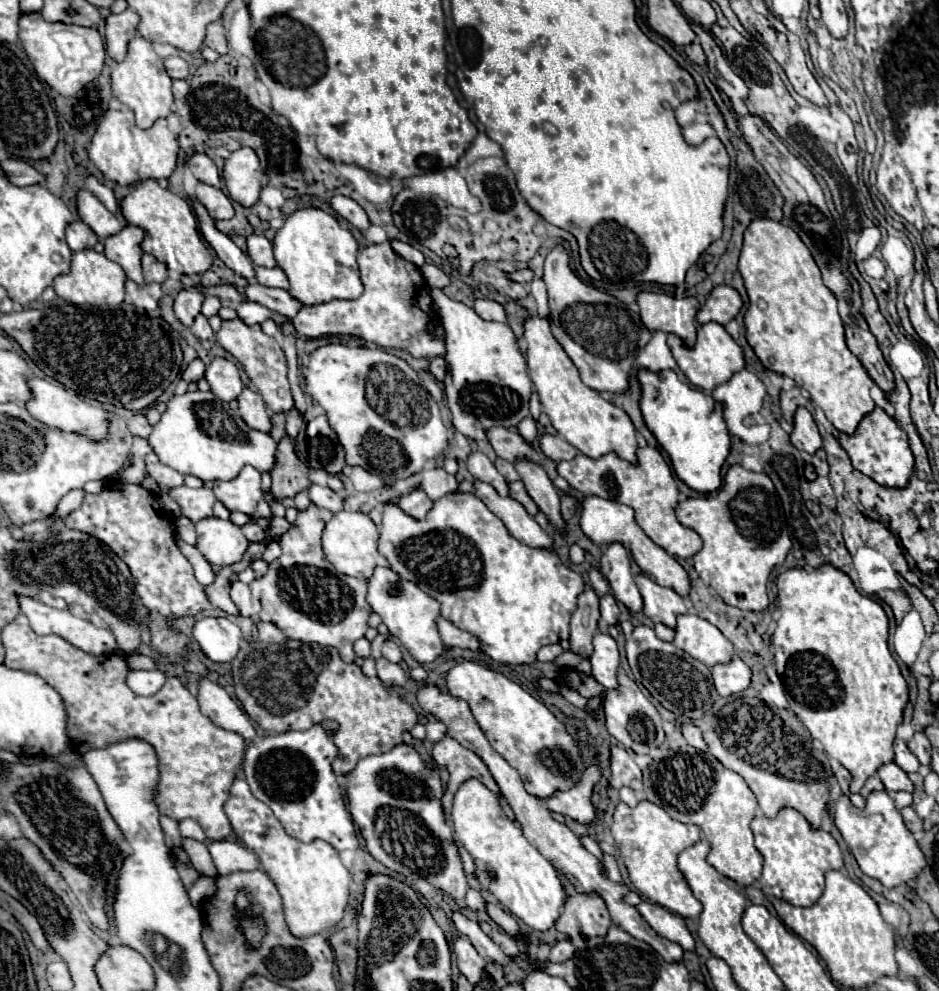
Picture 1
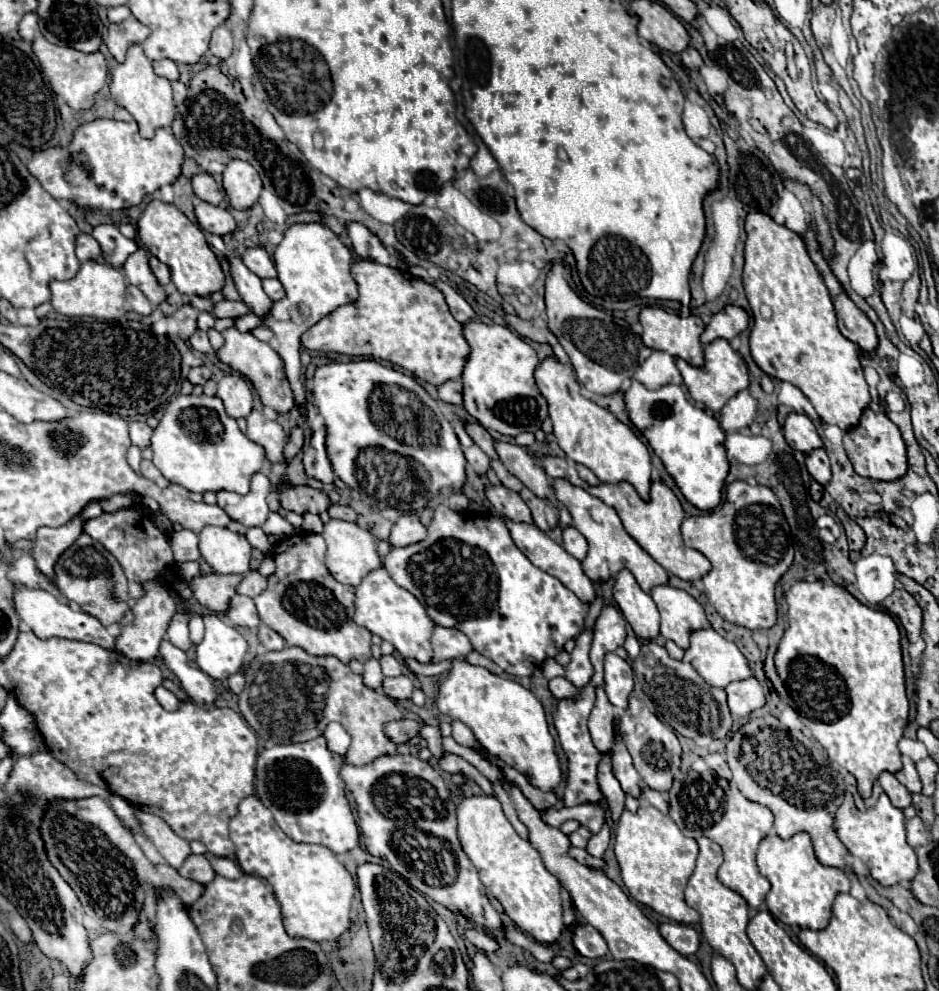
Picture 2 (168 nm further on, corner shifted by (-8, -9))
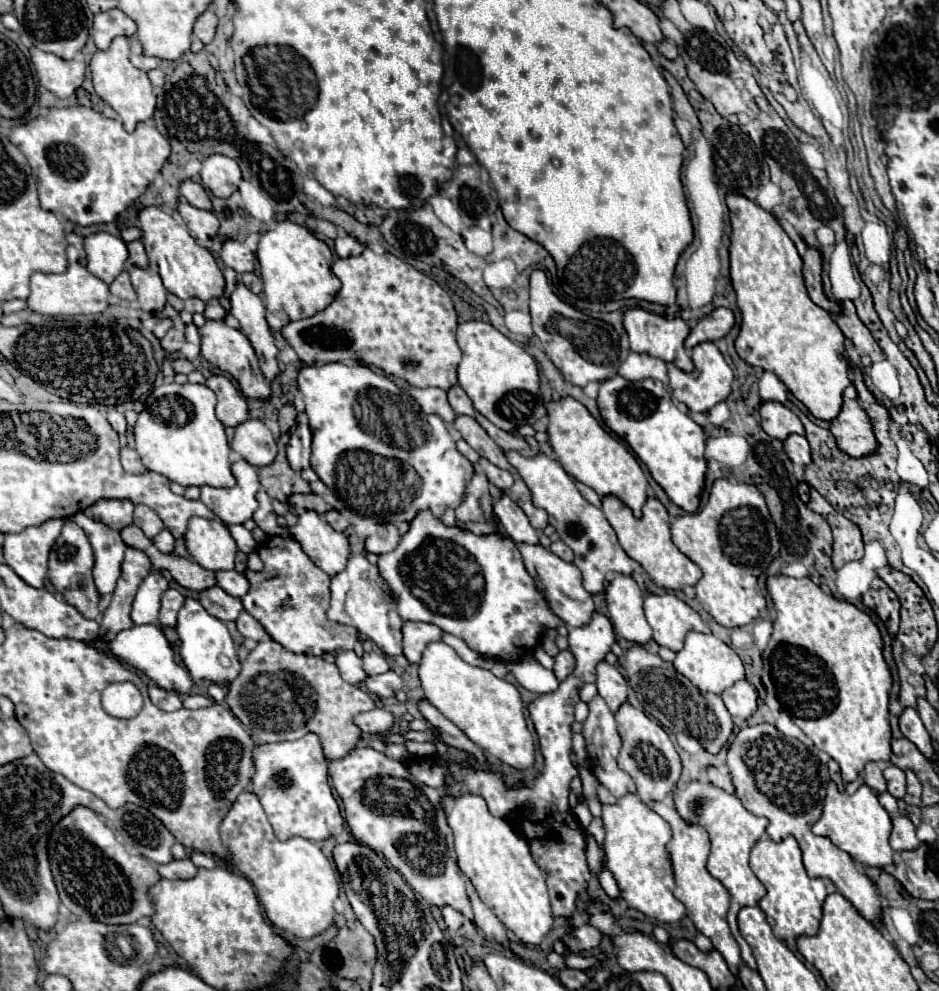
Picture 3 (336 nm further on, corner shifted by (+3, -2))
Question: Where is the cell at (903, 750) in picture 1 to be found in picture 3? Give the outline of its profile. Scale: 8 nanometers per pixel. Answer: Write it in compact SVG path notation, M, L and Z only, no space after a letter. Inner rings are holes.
M886 766L884 768L884 778L888 782L888 792L894 798L902 798L906 794L906 774L898 766Z

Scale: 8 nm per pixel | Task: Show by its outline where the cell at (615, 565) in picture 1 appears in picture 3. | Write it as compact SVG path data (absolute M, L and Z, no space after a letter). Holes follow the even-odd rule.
M616 574L606 586L606 604L614 630L634 644L646 644L652 628L642 610L642 592L632 576Z

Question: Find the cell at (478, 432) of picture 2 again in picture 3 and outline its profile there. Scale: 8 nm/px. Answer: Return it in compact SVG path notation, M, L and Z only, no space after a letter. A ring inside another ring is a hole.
M410 388L410 394L418 400L424 414L436 414L448 426L452 424L452 418L458 418L458 414L448 404L444 390L440 390L440 388Z

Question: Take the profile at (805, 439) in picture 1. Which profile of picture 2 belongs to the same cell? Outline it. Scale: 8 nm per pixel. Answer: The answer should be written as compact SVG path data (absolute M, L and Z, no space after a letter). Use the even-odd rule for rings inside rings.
M801 413L787 415L783 423L783 435L785 435L785 441L793 449L799 449L801 453L809 453L811 449L823 447L823 441L819 439L815 425L807 415L801 415Z

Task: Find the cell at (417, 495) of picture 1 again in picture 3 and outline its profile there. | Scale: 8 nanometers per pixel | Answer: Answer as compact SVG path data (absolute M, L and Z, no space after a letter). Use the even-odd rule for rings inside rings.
M382 524L372 536L366 538L366 550L374 554L384 554L390 552L398 546L402 534L398 532L396 524Z

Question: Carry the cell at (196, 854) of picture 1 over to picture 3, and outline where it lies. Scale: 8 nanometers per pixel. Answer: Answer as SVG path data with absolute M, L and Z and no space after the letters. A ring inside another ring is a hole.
M184 858L184 860L172 860L164 866L158 866L156 868L160 872L162 878L194 878L198 868L194 866L194 862L190 858Z

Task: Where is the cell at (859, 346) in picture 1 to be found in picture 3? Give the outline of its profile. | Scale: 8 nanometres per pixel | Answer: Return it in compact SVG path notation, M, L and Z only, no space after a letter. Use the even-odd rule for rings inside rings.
M808 248L806 256L804 256L804 282L806 282L806 288L808 288L808 294L810 294L812 302L816 302L820 308L828 310L832 316L838 316L842 312L842 306L836 300L830 300L824 294L824 286L822 286L822 256L814 248Z

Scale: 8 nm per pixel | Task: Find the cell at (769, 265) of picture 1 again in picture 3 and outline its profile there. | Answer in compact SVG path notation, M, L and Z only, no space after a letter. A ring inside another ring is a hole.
M728 194L726 204L730 208L730 222L732 222L730 278L738 298L738 308L742 312L742 326L736 338L736 352L750 366L774 372L788 386L788 390L812 412L812 416L830 422L838 416L842 408L844 388L852 384L848 378L844 334L832 320L830 312L822 310L808 298L802 276L802 258L794 242L780 226L780 222L770 212L762 210L756 202L740 198L740 194Z

